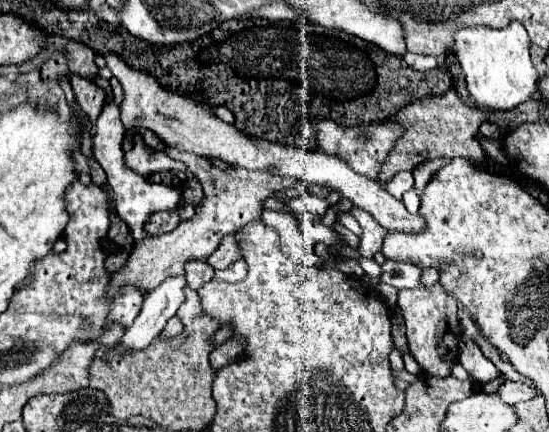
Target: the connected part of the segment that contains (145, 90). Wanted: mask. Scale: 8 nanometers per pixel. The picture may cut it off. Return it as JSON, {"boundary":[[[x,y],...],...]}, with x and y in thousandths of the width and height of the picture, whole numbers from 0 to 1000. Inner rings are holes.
{"boundary":[[[193,127],[193,150],[226,206],[226,234],[222,234],[219,262],[222,262],[222,289],[230,289],[230,303],[240,303],[244,294],[266,294],[266,299],[277,299],[295,326],[302,326],[302,336],[313,336],[317,345],[346,350],[375,368],[379,363],[401,368],[401,373],[412,373],[419,382],[434,382],[444,391],[495,396],[499,405],[510,405],[510,410],[536,410],[554,424],[590,428],[612,442],[616,451],[638,461],[645,479],[674,493],[689,512],[689,521],[696,521],[703,535],[747,539],[747,544],[776,535],[776,507],[769,498],[743,493],[732,465],[703,447],[685,419],[674,419],[645,400],[623,368],[597,359],[583,345],[554,350],[543,340],[495,331],[495,326],[481,326],[481,322],[466,322],[448,308],[437,308],[426,289],[412,289],[393,266],[372,257],[346,229],[335,229],[321,215],[295,206],[281,178],[255,164],[240,164],[215,127]]]}

